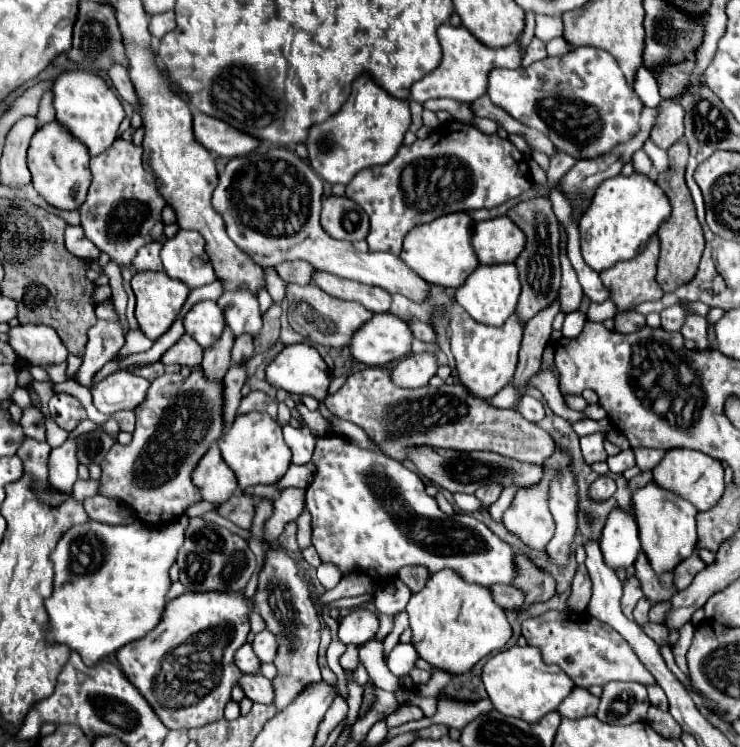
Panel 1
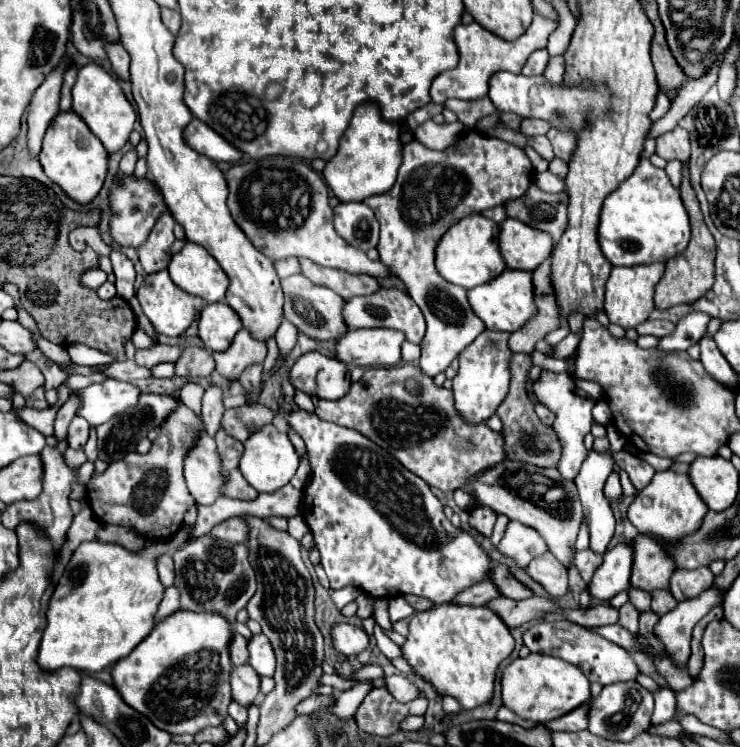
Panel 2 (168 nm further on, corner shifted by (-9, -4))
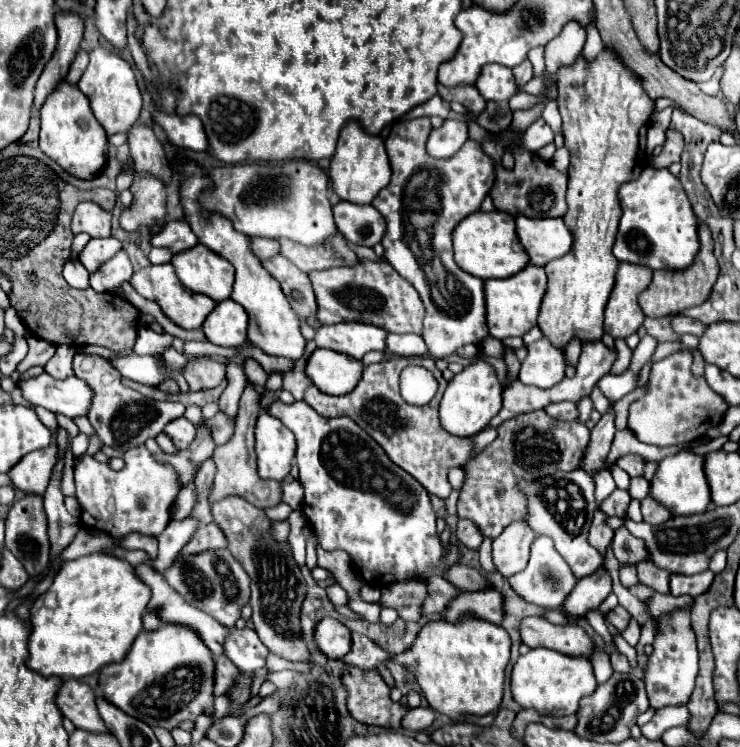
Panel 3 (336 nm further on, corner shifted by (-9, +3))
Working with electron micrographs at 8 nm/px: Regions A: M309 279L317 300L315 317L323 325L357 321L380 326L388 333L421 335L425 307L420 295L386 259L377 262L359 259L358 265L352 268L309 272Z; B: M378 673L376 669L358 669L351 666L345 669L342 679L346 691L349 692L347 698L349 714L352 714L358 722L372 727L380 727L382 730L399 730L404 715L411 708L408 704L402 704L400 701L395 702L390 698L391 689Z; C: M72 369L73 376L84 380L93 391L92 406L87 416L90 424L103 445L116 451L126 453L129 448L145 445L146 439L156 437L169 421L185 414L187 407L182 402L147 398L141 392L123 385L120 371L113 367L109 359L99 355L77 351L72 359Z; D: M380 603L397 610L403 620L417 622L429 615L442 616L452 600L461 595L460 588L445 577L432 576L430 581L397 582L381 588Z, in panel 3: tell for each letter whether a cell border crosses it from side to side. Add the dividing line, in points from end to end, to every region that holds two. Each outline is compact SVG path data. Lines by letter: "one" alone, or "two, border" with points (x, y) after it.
A: one
B: one
C: one
D: two, border (427, 583), (428, 595), (421, 608), (422, 616)

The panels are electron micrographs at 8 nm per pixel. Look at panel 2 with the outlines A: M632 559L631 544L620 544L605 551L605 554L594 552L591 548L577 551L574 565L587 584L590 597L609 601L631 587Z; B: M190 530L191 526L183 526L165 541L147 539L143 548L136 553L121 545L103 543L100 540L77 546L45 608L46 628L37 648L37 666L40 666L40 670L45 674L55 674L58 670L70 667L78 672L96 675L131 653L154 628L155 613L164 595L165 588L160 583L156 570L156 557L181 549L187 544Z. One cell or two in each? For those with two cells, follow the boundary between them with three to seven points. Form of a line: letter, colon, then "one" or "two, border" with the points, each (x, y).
A: two, border (603, 554), (602, 561), (587, 584)
B: one

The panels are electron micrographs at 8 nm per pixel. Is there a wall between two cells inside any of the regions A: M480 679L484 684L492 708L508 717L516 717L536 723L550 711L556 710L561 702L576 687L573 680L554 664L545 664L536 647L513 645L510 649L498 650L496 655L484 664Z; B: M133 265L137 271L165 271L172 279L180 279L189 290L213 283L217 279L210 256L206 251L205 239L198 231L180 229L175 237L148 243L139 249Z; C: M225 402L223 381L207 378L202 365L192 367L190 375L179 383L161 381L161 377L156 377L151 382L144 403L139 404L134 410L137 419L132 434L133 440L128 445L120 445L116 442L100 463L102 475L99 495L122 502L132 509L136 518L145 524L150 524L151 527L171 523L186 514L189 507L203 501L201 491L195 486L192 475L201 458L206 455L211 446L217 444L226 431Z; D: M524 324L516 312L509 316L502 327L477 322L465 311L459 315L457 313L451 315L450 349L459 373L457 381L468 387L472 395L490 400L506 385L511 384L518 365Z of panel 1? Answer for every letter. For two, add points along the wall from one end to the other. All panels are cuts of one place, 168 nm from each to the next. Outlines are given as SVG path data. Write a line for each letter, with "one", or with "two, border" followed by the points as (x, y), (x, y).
A: one
B: two, border (161, 241), (159, 258), (164, 270)
C: one
D: one

